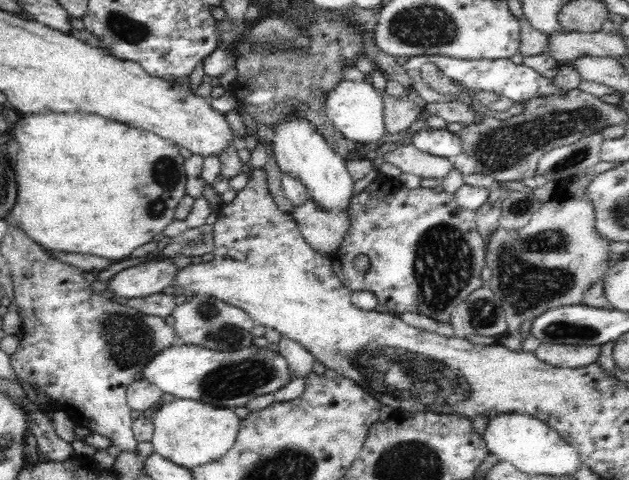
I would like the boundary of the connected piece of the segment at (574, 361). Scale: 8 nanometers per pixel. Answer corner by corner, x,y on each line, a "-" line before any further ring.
539,343
535,355
560,368
580,368
595,362
601,355
601,345
544,344

